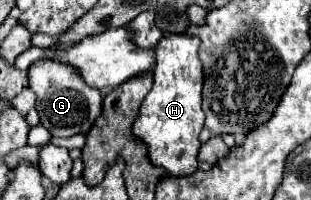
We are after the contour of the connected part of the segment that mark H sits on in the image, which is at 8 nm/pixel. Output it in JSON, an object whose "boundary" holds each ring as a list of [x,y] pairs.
{"boundary":[[[165,35],[157,43],[153,89],[147,93],[131,131],[139,143],[145,143],[151,165],[163,167],[173,175],[191,175],[197,169],[197,153],[201,147],[199,133],[205,123],[205,113],[201,109],[203,67],[197,59],[197,47],[199,39],[187,35]]]}

